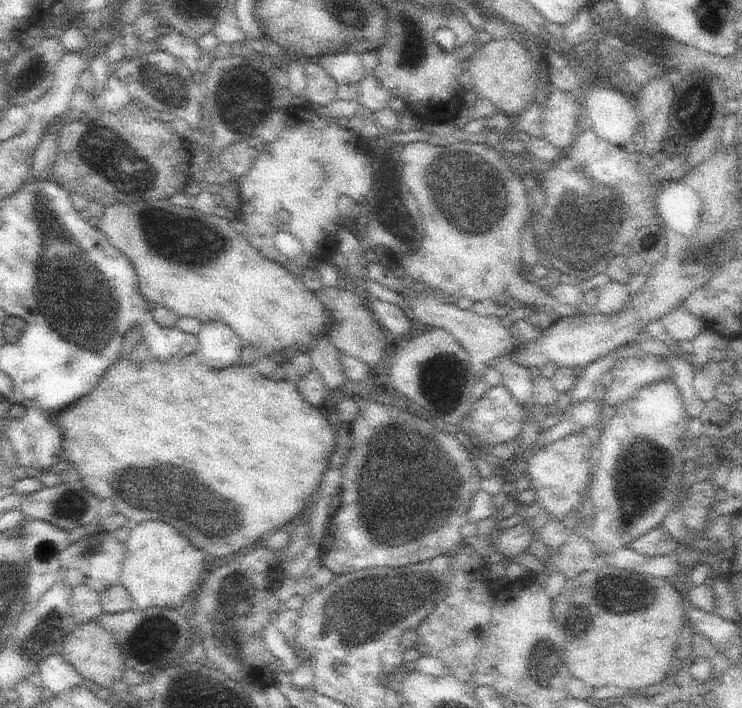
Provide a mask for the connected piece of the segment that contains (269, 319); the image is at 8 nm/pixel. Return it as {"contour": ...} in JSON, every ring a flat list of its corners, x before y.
{"contour":[[117,202,117,204,109,204,105,210,103,210,103,216,97,224,97,228,105,234,105,238,109,240,111,246,115,246,119,252,123,252,129,262,135,266,135,272,139,276,139,290,141,290,141,298,147,298,143,300,147,306,165,306,169,308,173,314,177,314,179,318,197,318,199,322,223,322,227,326,231,326,231,330,249,346,253,346,261,356,271,356,271,354,285,354,287,348,295,346,297,352,295,354,309,354,313,350,313,346,317,344,317,338,327,338,333,346,337,346,343,354,349,354,351,358,357,358,369,366,379,366,381,362,387,360,387,352,391,352,393,348,387,348,389,342,385,340,385,336,381,334,381,324,377,322,375,314,371,312,371,308,365,304,367,298,363,294,361,288,355,288,355,290,339,290,339,288,327,288,323,286,317,294,313,290,309,290,301,278,297,278,291,270,287,270,285,266,281,266,279,262,273,262,271,258,263,256,255,246,251,246,251,242,243,236,243,234,237,234,231,226,231,222,227,218,217,218,217,216,207,216,203,214,201,210,197,210,195,206,187,206,187,208,179,208,175,206,173,202,139,202,139,204,129,204,125,206,123,202]]}

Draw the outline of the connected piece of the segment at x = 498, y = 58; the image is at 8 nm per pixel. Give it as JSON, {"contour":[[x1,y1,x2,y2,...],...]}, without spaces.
{"contour":[[489,40,481,48,471,54,469,64,465,70,471,76,471,82,479,96,487,98,497,106,499,112,507,114,513,120,519,120,523,112,535,102,535,88,537,84,537,64,531,60,531,54,525,50,523,44,515,40]]}

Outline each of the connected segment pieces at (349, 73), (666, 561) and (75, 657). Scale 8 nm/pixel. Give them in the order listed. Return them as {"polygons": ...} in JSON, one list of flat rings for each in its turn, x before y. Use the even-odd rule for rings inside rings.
{"polygons":[[[333,54,321,56,321,66,333,76,333,80,341,86,359,86,367,74,367,68,361,64,359,54]],[[631,546,619,548,613,554,603,554,603,560,607,562,607,566,615,566,619,570,639,572,639,574,647,574,647,576,663,578,663,580,671,580,671,582,677,576,677,572,683,570,679,566,679,560,675,554,651,558,651,556,643,556,643,554,635,552]],[[95,620,77,626,67,640,63,642,63,650,61,656,85,678,91,680,95,686,103,686,103,688,111,688,117,680,121,680,121,674,127,670,125,662,121,660,121,652,117,642,113,640,113,636,99,626]]]}

